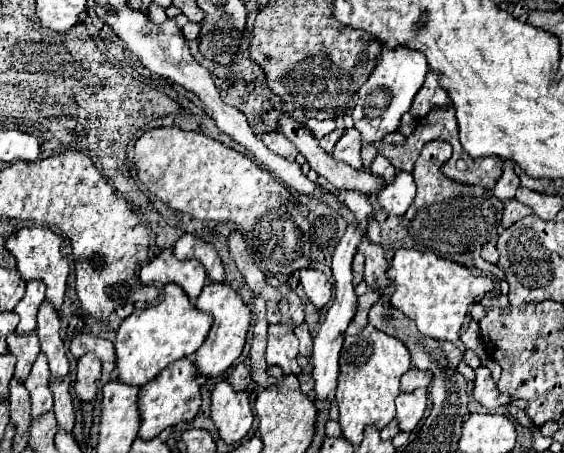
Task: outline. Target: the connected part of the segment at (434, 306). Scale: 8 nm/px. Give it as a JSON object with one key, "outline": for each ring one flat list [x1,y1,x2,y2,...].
{"outline":[[398,249,388,275,396,287,390,297,392,305,400,309,406,317,414,319,420,333,440,341,450,341,458,347,462,345,460,329,464,317,468,315,468,307,494,289,494,281,490,277,476,275,472,269,438,257,432,251]]}

